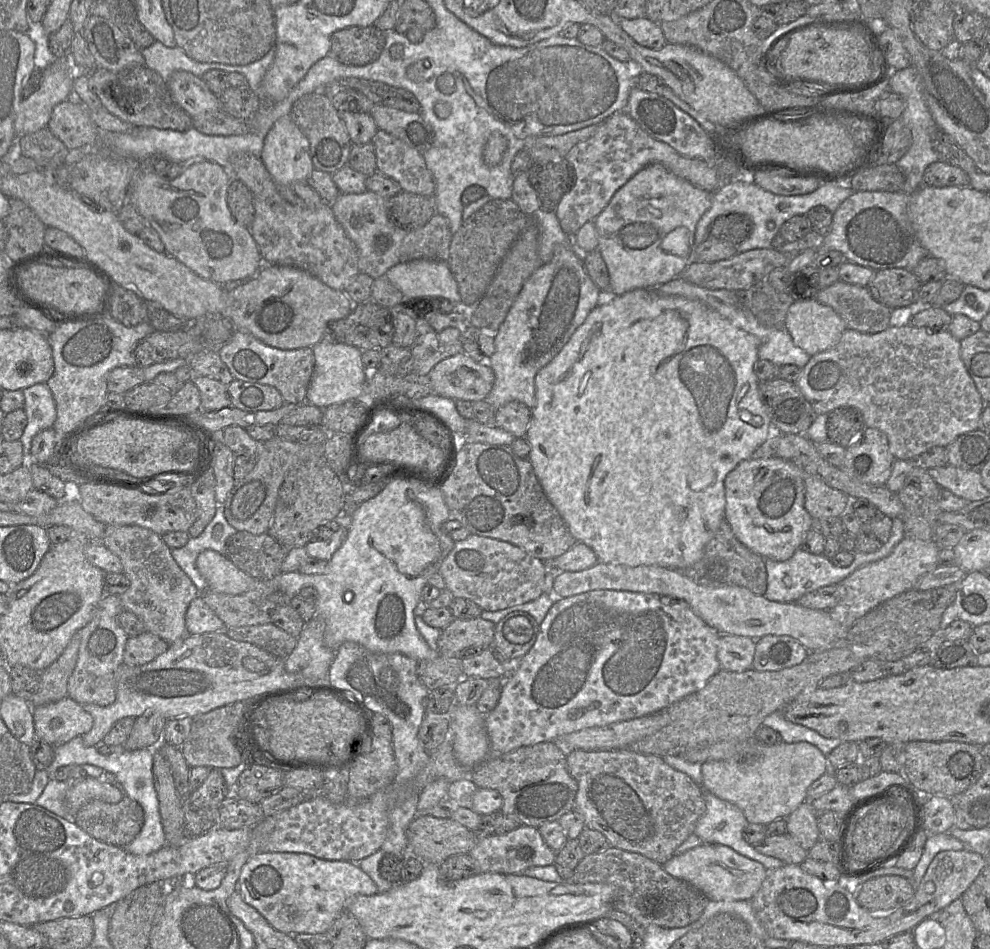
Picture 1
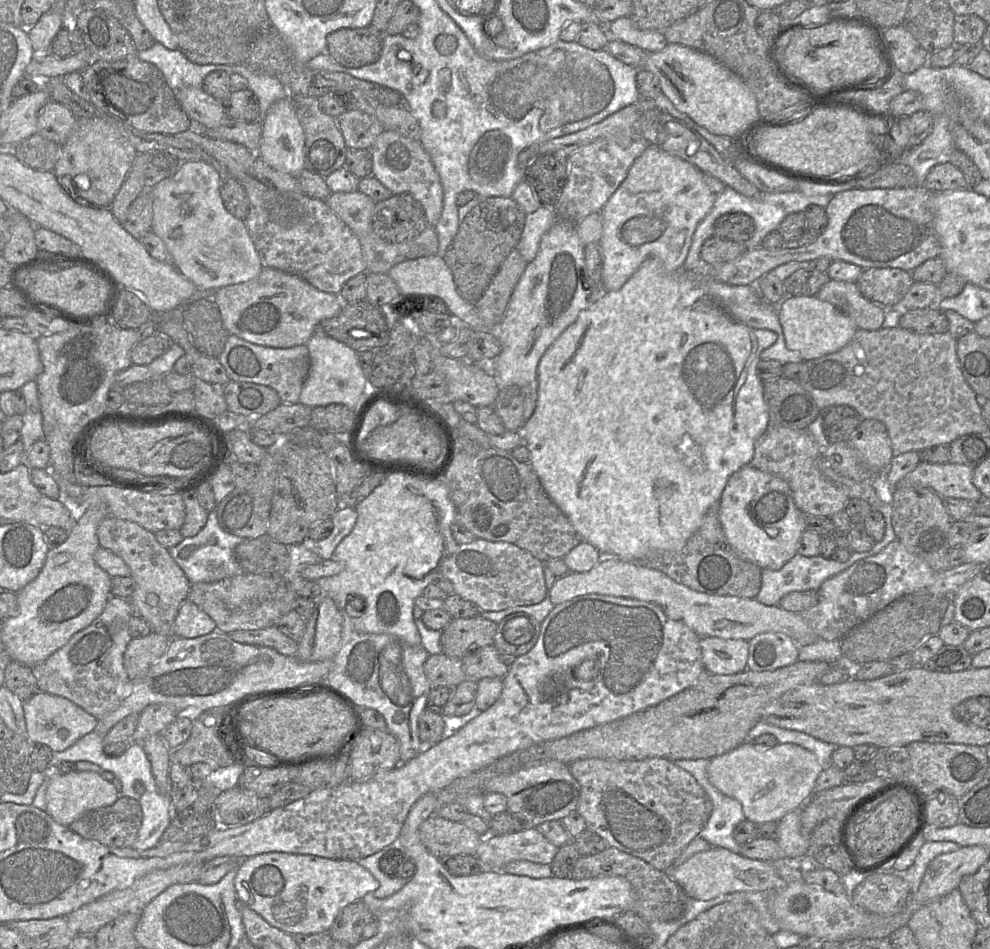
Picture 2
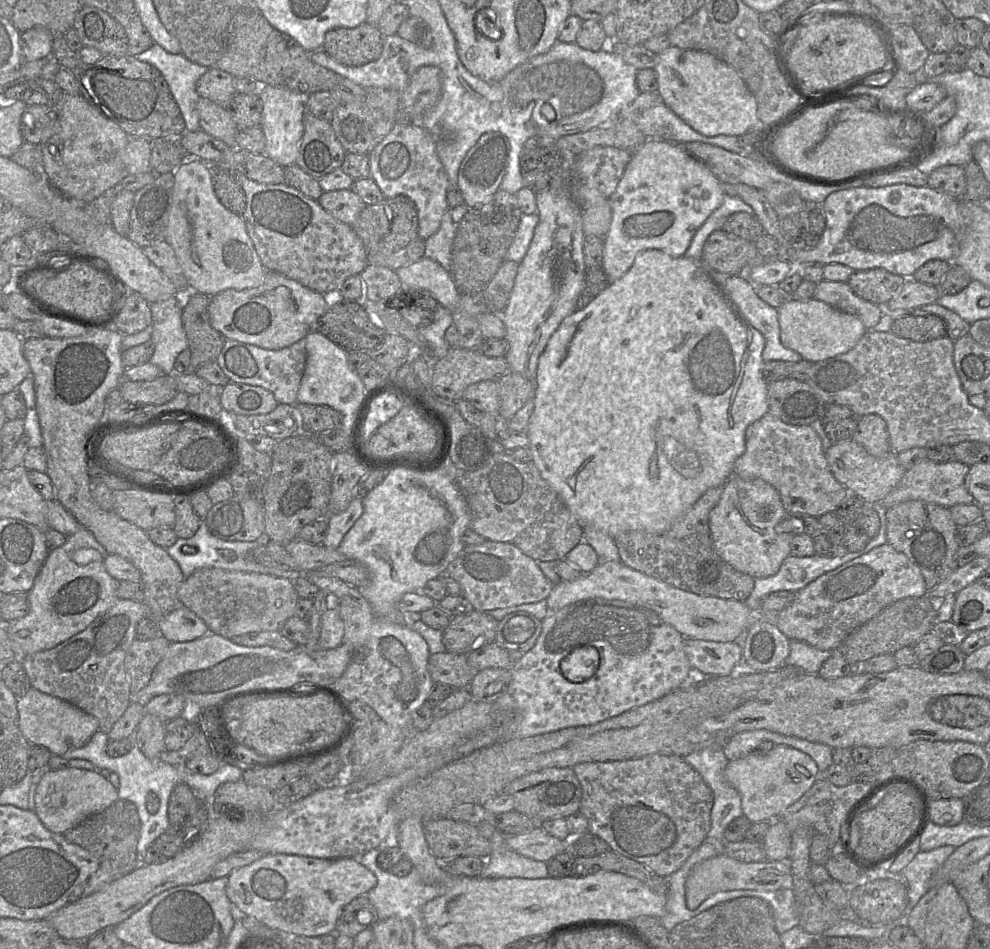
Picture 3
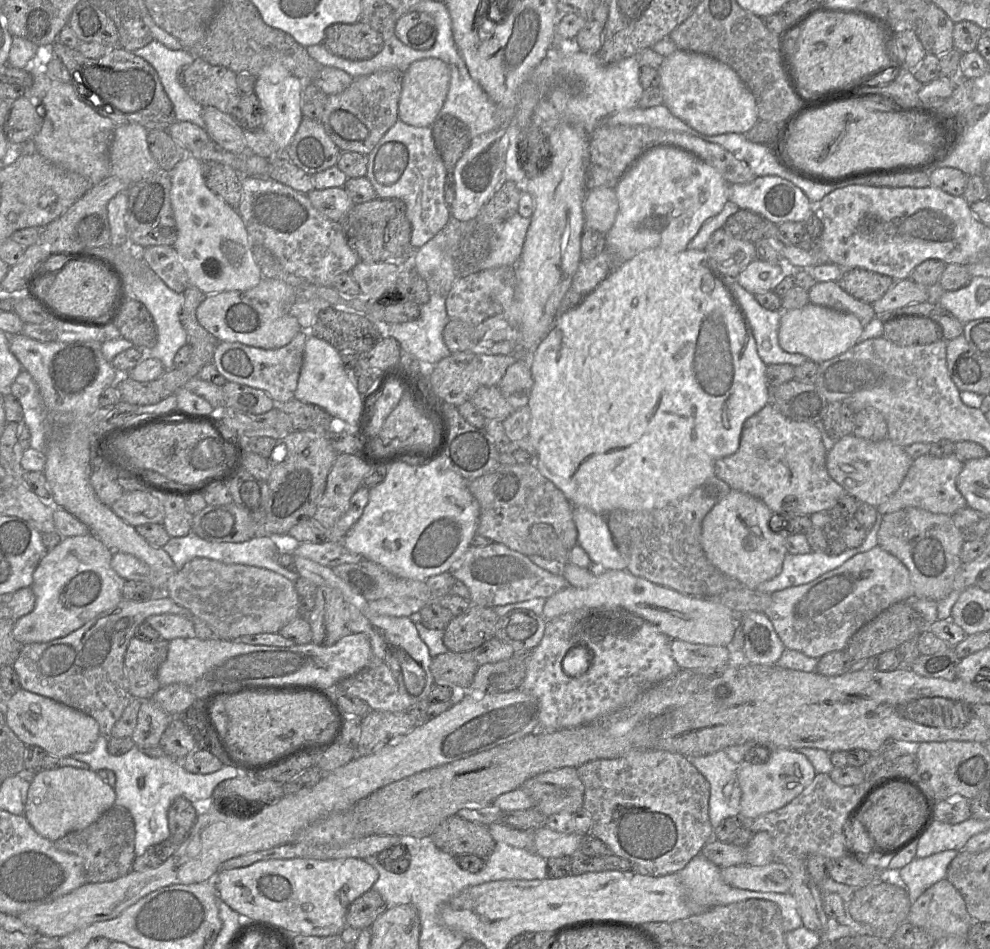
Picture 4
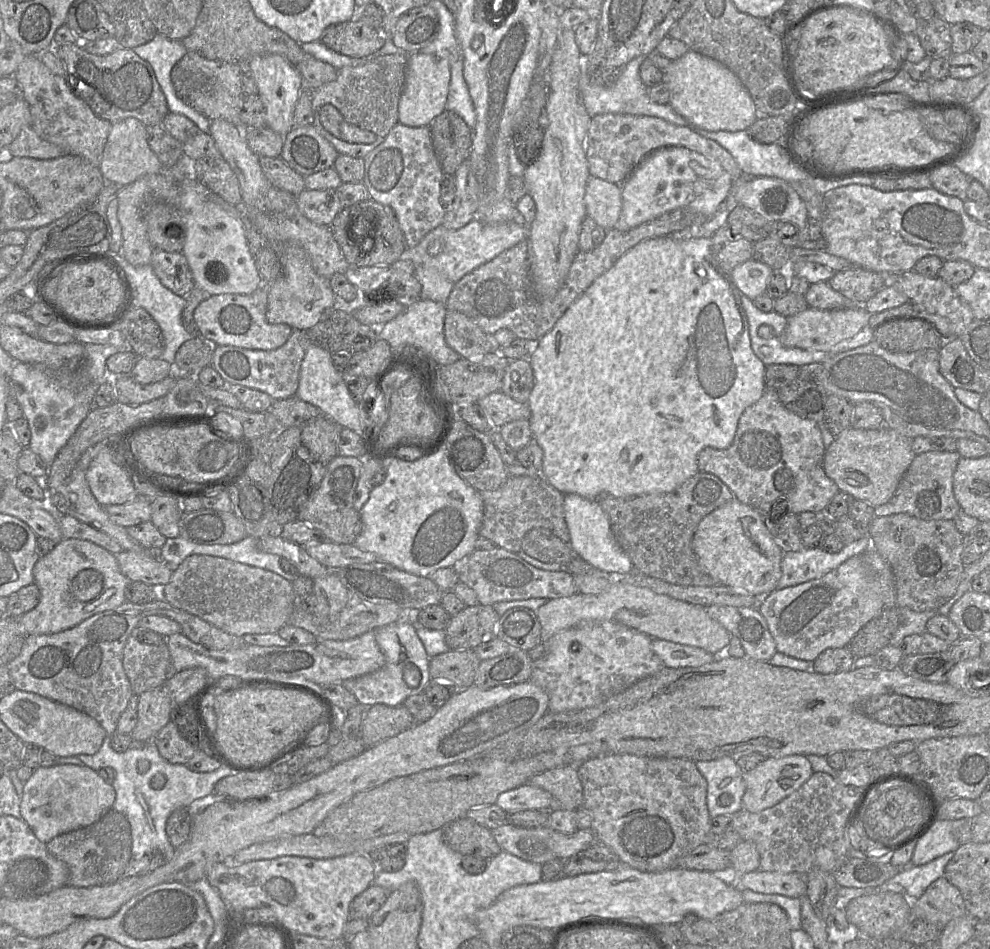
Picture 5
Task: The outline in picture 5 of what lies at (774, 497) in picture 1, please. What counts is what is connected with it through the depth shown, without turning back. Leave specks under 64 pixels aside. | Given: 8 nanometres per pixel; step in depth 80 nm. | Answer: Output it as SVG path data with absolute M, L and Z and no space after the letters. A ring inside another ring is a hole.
M734 498L706 515L698 524L692 549L701 569L718 584L744 595L762 598L776 589L782 575L782 549L765 526L760 512Z

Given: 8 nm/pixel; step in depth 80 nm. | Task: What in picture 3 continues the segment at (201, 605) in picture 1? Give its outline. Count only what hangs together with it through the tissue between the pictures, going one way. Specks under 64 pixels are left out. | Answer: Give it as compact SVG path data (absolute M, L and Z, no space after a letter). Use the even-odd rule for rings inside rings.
M181 604L157 621L157 626L160 635L170 643L193 641L209 632L206 624Z

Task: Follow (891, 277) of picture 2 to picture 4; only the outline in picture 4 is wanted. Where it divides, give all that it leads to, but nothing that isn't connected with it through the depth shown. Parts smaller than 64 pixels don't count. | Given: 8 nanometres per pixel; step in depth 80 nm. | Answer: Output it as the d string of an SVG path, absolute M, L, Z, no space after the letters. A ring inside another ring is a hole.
M854 268L844 269L837 283L854 298L872 304L883 297L895 280L879 273Z

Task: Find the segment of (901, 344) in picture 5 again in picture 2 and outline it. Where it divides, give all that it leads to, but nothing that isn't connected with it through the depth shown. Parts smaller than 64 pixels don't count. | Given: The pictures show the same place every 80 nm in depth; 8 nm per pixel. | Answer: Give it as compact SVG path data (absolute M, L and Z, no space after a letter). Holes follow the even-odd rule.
M930 306L904 312L898 326L918 334L938 334L948 331L949 322L944 311Z

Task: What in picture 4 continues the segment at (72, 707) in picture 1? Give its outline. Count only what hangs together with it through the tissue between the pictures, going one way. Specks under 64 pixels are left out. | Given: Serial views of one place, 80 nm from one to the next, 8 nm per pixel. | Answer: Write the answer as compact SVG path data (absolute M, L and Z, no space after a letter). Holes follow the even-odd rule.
M22 688L7 697L4 717L11 730L26 746L39 746L58 758L90 752L101 735L98 722L90 715Z

